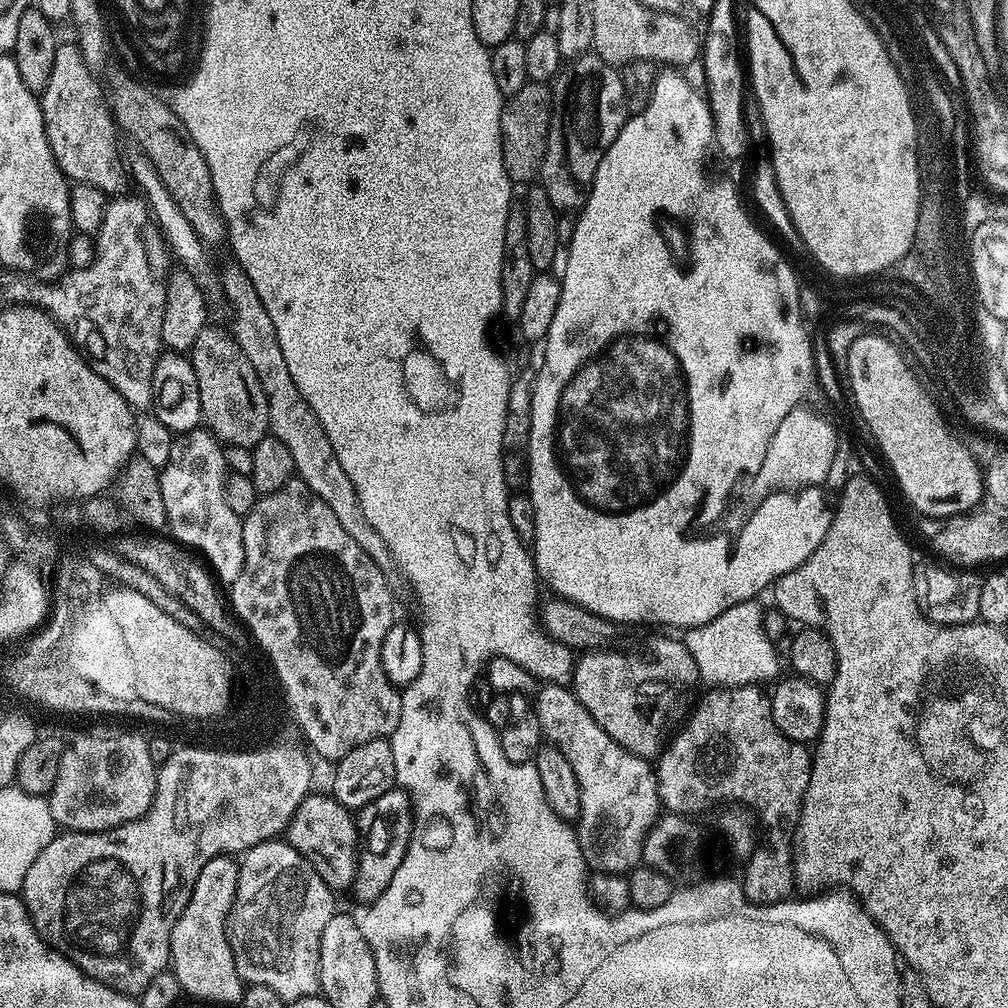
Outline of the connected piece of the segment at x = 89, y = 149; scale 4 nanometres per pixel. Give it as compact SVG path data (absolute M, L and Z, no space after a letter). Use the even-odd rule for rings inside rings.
M76 42L57 43L54 70L50 73L50 82L46 82L46 90L39 97L46 138L58 166L69 181L98 186L98 190L105 194L120 194L125 191L126 171L122 145L116 141L118 125L96 80L99 79L87 68Z

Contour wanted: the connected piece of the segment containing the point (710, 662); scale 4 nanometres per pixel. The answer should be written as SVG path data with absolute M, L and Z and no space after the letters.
M756 600L735 604L710 622L683 633L686 650L690 650L690 658L694 658L694 666L698 666L698 674L705 685L764 686L767 680L775 681L781 675L780 660L776 657L777 645L766 634L765 609L758 605Z

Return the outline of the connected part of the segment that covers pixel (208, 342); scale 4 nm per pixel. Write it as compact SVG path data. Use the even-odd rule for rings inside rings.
M220 326L204 328L202 334L198 334L198 342L194 342L190 353L194 374L198 378L202 420L207 431L221 445L233 444L251 449L263 436L269 435L268 403L266 394L262 394L258 374L254 374L254 366L250 366L250 358L242 354L233 337L225 332Z

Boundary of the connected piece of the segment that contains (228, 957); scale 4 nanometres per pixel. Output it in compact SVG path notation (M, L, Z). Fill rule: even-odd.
M231 855L216 856L206 862L170 938L170 970L178 978L181 989L212 1004L239 1005L244 999L246 982L238 974L228 941L228 915L238 890L239 873L239 863Z

